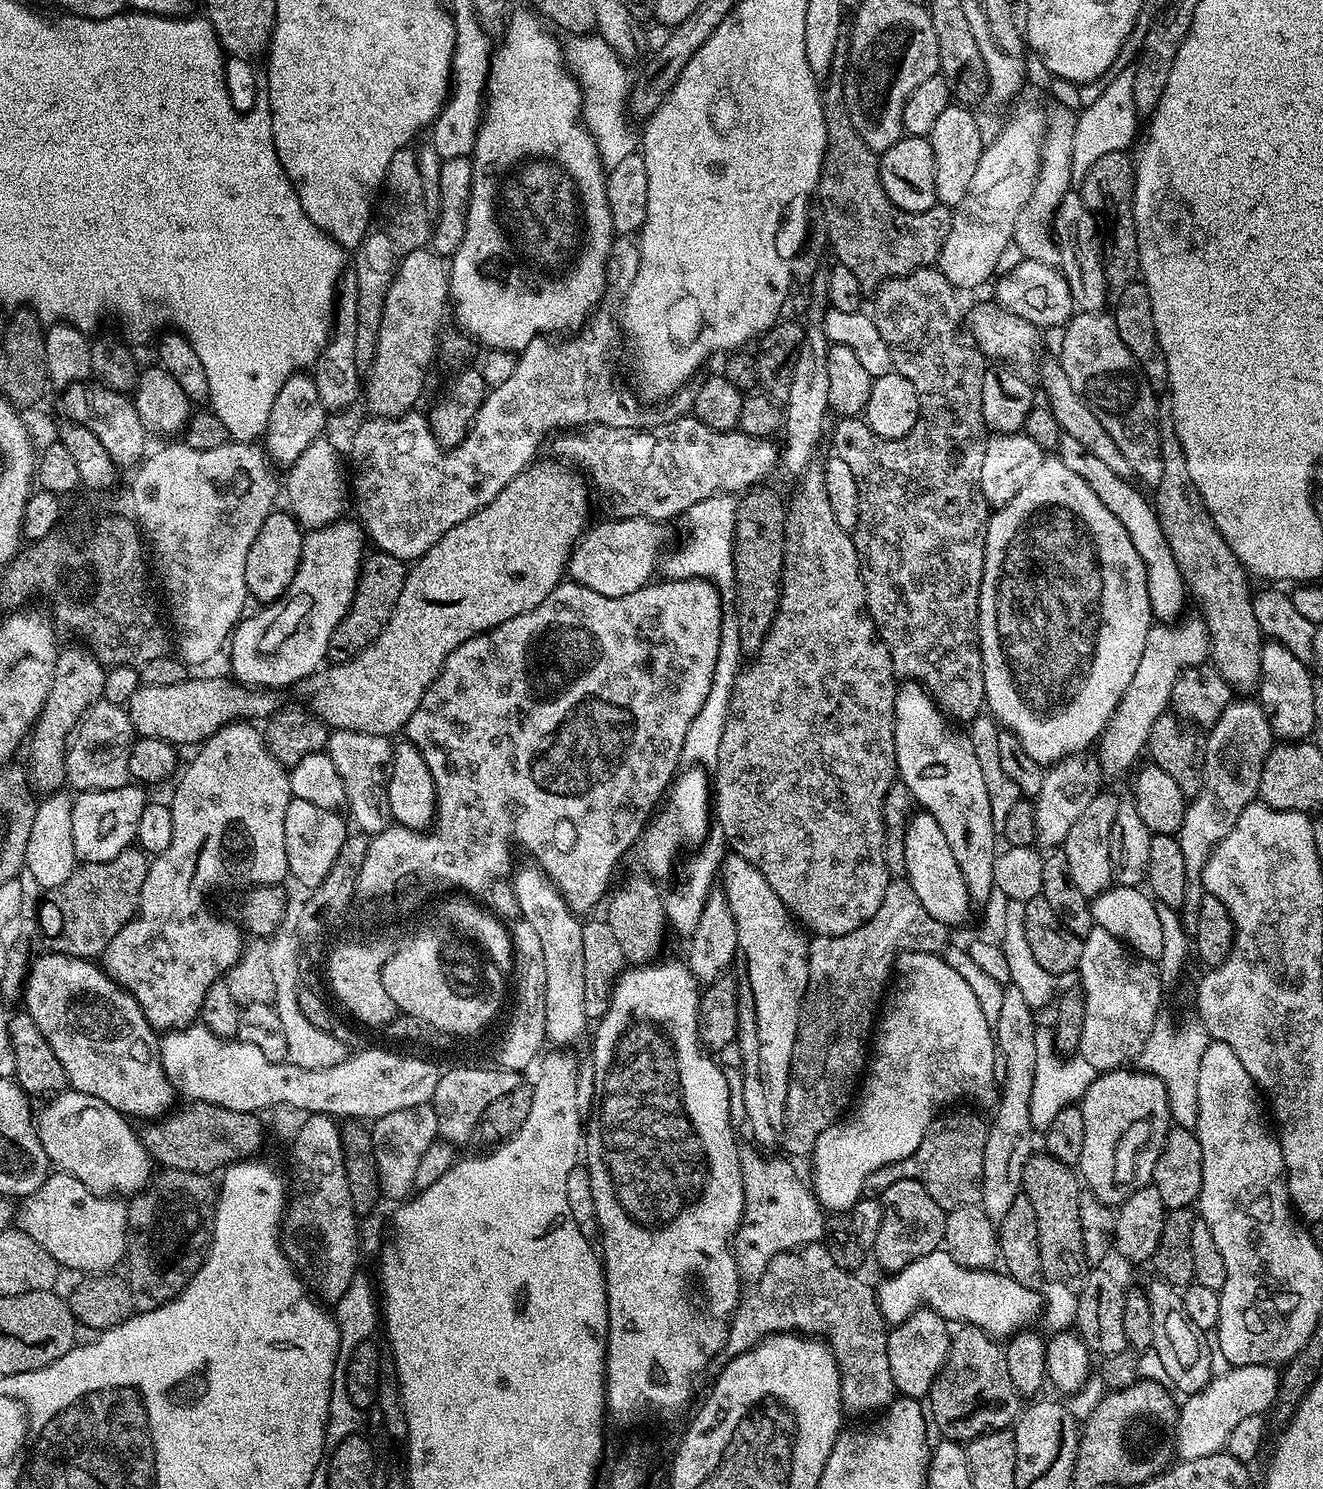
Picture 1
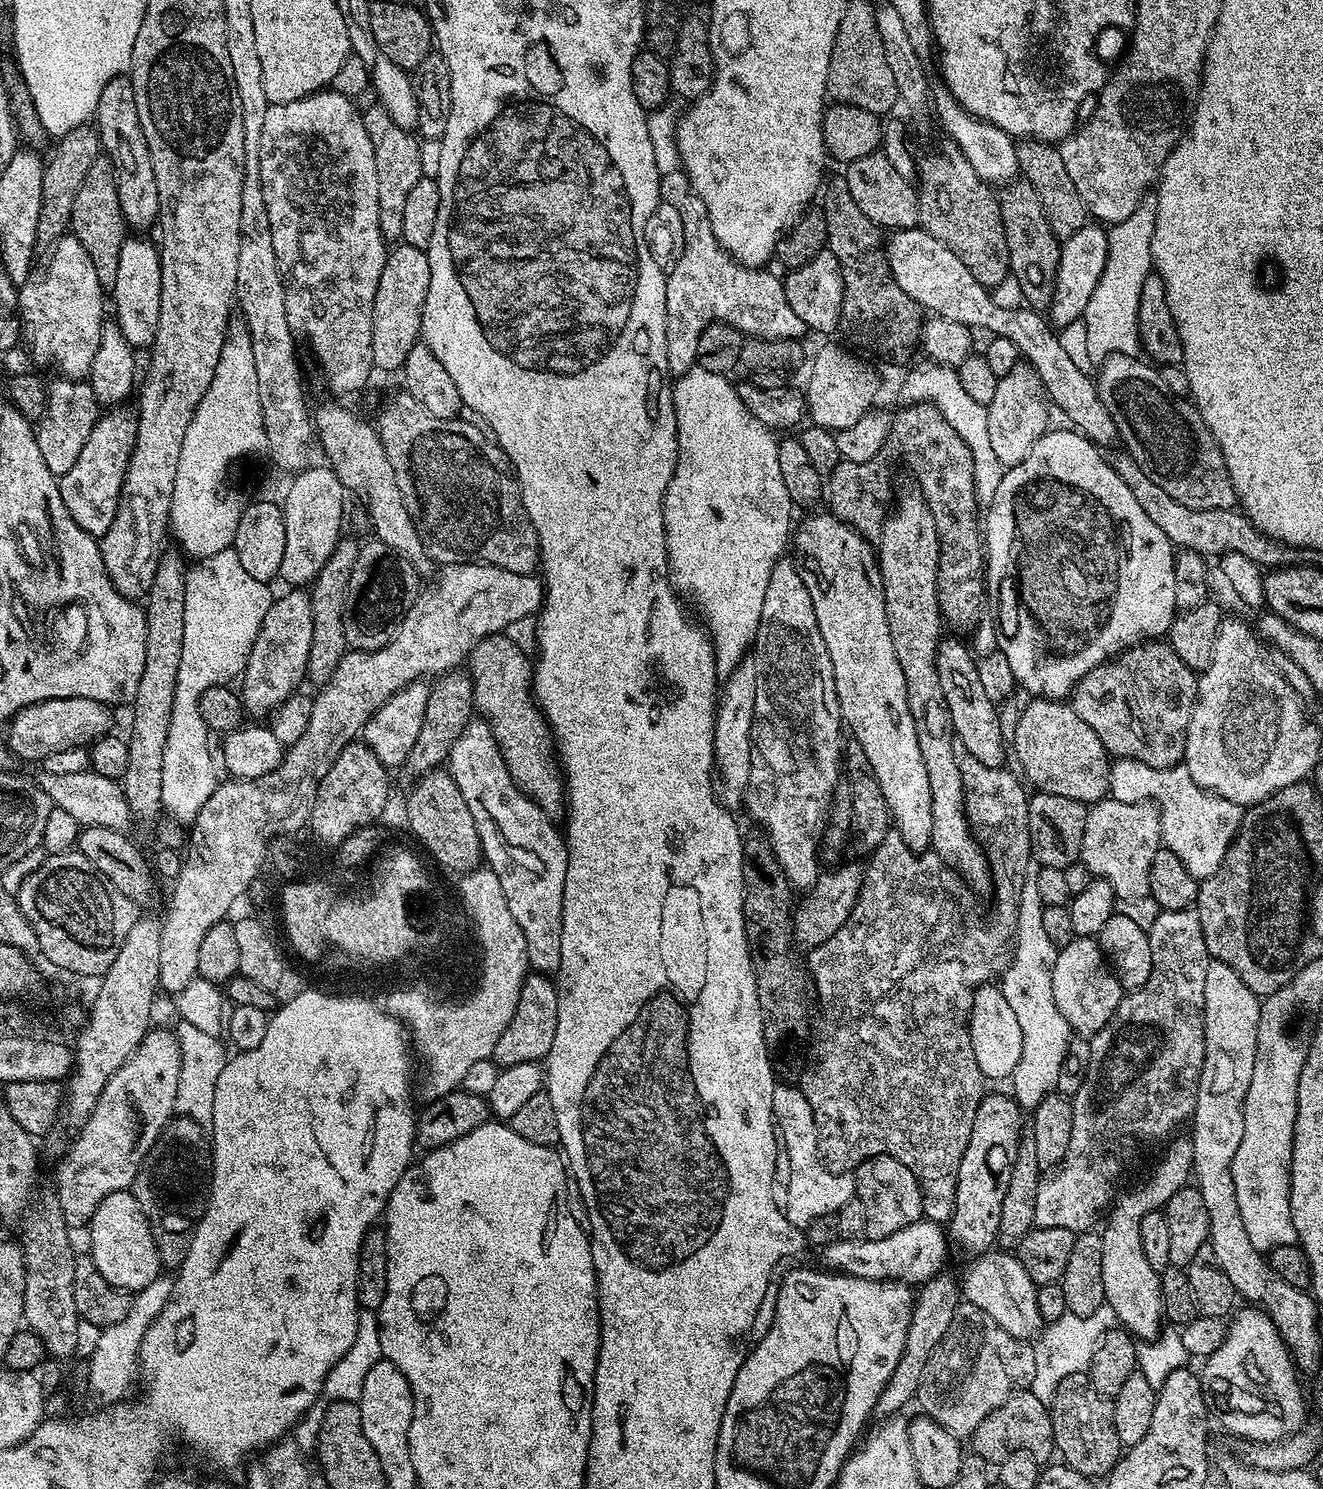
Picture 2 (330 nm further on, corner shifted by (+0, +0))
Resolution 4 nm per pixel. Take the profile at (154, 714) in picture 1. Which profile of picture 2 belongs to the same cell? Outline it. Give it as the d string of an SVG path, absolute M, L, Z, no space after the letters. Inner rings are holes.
M54 698L53 700L39 700L37 704L31 704L20 709L15 716L7 721L8 733L6 739L8 748L17 761L36 760L43 761L44 756L56 751L70 750L71 748L83 749L91 746L100 736L109 731L108 728L109 705L99 704L90 698Z

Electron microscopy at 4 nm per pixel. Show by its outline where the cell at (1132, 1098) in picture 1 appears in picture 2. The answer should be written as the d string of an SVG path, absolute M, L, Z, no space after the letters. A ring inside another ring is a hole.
M1191 1139L1178 1141L1157 1162L1152 1177L1145 1184L1130 1189L1121 1198L1120 1205L1118 1200L1115 1207L1107 1213L1108 1225L1102 1228L1102 1282L1105 1303L1118 1314L1123 1323L1121 1325L1131 1335L1142 1340L1152 1340L1160 1334L1164 1322L1164 1299L1160 1288L1161 1273L1152 1269L1152 1264L1144 1253L1146 1241L1140 1227L1145 1218L1163 1209L1168 1199L1189 1183L1192 1172L1191 1146Z

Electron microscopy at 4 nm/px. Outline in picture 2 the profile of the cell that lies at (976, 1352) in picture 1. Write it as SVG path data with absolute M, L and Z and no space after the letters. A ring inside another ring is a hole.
M1031 1390L1020 1391L1013 1391L1012 1395L1002 1402L1002 1406L993 1410L971 1434L971 1451L989 1465L996 1466L1025 1450L1035 1450L1044 1439L1047 1441L1052 1435L1049 1405Z

